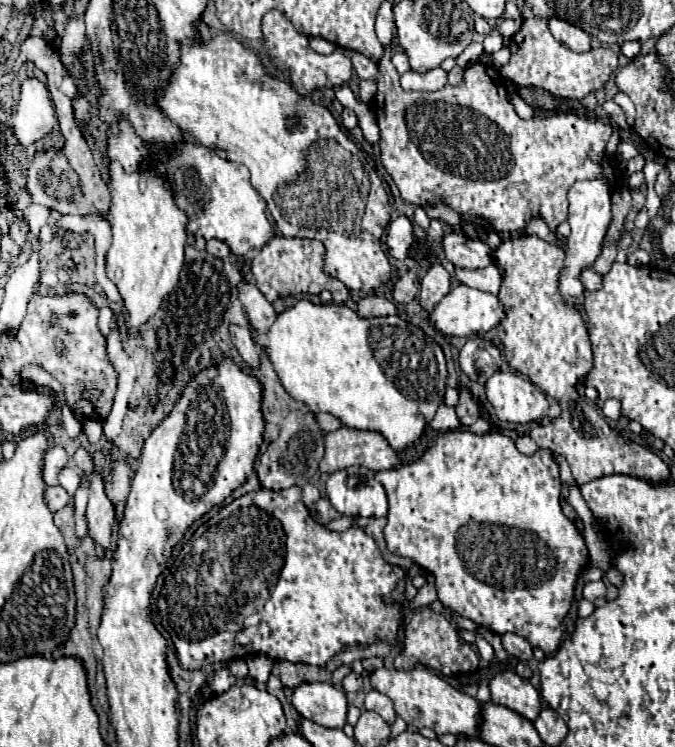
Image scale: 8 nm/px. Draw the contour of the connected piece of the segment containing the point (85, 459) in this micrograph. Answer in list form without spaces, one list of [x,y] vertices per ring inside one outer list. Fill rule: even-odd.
[[[77,449],[77,451],[75,451],[73,463],[75,463],[77,467],[81,467],[85,473],[95,471],[95,469],[93,469],[93,461],[91,461],[91,455],[89,455],[89,451],[85,451],[85,449]]]

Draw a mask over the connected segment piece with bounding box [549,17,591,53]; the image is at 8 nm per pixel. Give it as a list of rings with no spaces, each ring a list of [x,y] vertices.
[[[553,17],[549,21],[549,29],[553,33],[553,37],[557,41],[561,41],[565,47],[569,47],[571,51],[577,51],[577,53],[583,53],[583,51],[589,51],[589,43],[591,43],[591,37],[583,31],[583,29],[577,29],[557,17]]]

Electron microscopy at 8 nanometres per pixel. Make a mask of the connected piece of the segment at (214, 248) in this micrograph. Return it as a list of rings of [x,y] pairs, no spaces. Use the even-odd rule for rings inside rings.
[[[209,239],[205,251],[211,253],[211,255],[215,255],[215,257],[219,257],[219,259],[225,259],[225,257],[231,255],[231,249],[227,247],[227,243],[223,243],[219,239]]]

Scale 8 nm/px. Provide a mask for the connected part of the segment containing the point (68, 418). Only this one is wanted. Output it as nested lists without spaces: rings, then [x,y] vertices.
[[[63,405],[61,411],[63,411],[63,415],[61,415],[61,419],[63,419],[63,427],[65,427],[69,439],[77,439],[77,437],[81,435],[81,427],[83,427],[83,423],[79,423],[79,421],[75,419],[75,415],[71,413],[71,409],[69,409],[67,405]]]

